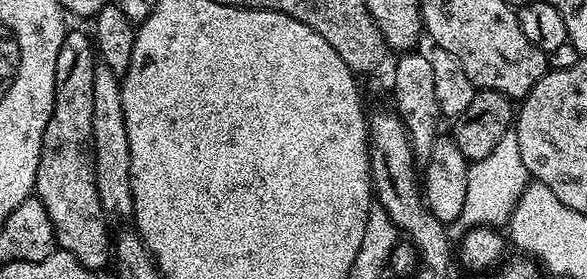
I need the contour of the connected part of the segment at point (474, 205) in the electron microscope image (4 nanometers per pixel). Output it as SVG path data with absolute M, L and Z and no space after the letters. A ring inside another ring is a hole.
M512 128L507 131L493 153L489 154L487 158L474 161L468 167L467 173L469 174L469 185L465 192L464 209L447 228L448 237L453 240L462 239L471 228L501 228L509 222L522 192L529 183L525 164L520 162L515 130Z

